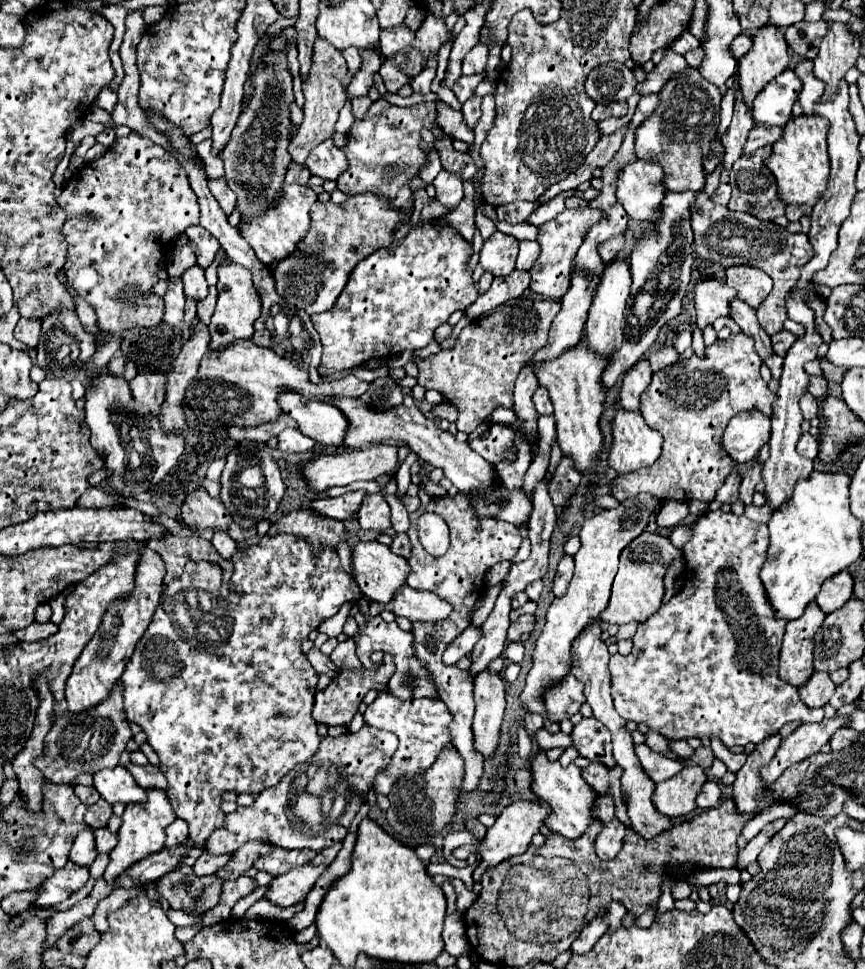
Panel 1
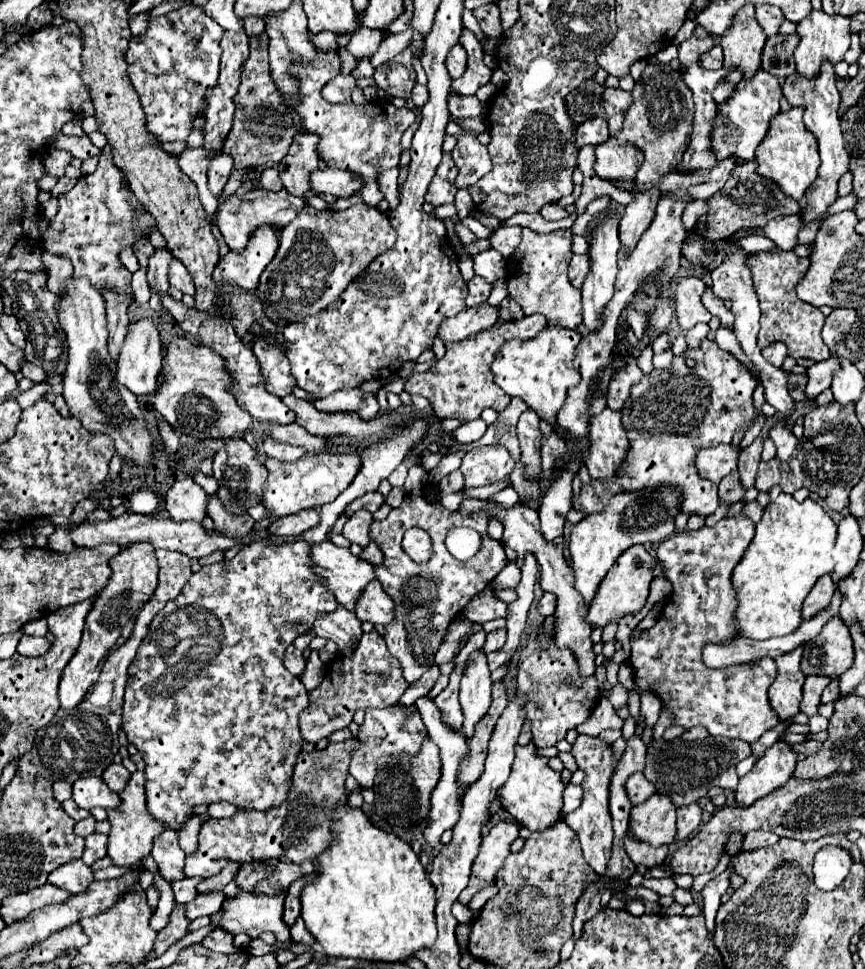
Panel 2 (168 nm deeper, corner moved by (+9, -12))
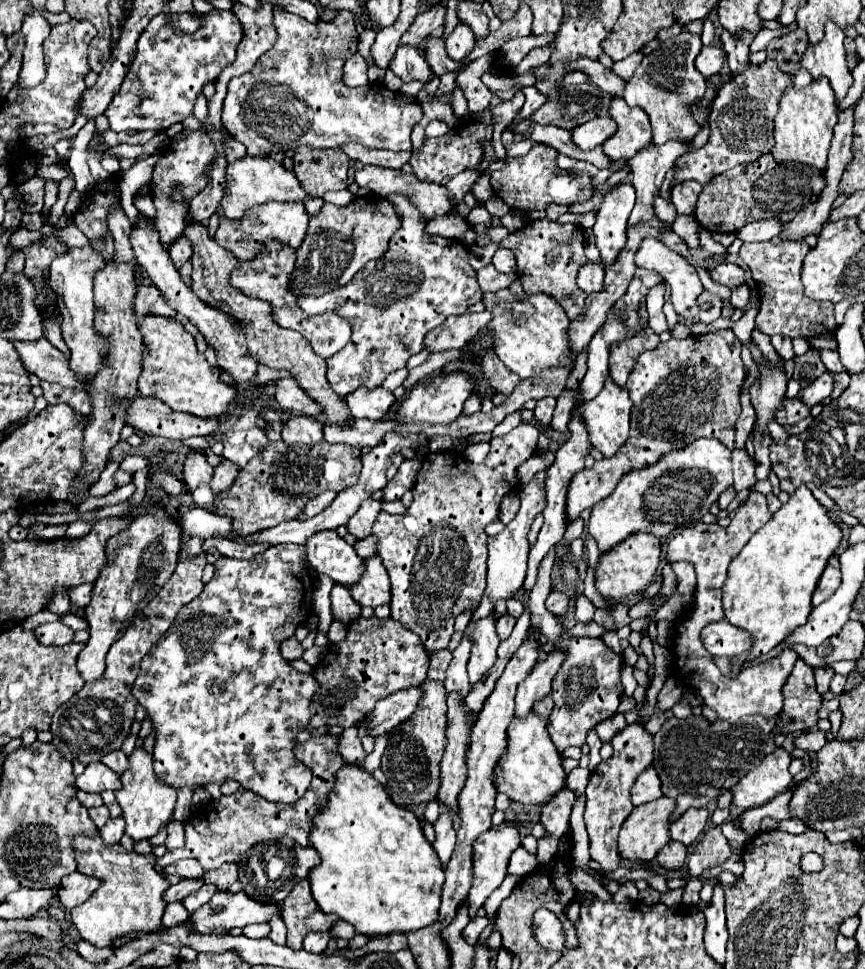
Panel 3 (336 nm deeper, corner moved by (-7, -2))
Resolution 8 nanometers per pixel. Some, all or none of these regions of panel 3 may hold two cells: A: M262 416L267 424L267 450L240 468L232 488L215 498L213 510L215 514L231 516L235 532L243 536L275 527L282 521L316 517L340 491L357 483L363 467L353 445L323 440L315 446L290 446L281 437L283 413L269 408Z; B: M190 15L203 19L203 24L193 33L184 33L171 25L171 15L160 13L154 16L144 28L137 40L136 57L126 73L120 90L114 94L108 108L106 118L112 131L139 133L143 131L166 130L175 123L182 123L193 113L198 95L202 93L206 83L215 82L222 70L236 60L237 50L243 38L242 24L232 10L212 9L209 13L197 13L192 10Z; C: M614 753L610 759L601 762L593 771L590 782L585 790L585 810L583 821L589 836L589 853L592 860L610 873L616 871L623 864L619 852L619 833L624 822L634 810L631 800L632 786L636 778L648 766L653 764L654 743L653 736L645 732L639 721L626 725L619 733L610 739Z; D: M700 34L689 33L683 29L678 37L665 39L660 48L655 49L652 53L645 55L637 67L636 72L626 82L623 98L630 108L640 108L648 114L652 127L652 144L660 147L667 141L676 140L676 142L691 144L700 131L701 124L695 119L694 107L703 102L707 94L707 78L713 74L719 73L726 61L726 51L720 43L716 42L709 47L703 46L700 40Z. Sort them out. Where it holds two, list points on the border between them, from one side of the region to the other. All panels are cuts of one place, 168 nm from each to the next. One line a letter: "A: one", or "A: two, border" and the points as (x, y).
A: two, border (336, 494), (331, 490), (317, 494), (300, 511), (297, 518)
B: one
C: one
D: two, border (703, 46), (695, 57), (694, 65), (706, 78)

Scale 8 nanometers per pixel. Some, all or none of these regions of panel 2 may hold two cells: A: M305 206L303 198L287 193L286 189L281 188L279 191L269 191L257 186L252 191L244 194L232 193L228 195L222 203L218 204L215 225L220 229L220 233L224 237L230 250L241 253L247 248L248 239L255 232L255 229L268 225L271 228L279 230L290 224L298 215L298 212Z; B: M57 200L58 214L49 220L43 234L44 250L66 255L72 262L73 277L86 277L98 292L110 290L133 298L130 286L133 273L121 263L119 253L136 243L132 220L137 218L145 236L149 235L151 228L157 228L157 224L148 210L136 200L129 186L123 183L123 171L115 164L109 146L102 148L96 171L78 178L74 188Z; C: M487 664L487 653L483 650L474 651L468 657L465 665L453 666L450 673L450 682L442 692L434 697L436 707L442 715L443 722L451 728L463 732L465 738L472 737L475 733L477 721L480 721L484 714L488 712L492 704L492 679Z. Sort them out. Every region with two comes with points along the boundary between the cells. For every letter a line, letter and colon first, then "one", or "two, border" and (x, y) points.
A: one
B: one
C: two, border (465, 665), (458, 684), (458, 701), (463, 716), (462, 731)

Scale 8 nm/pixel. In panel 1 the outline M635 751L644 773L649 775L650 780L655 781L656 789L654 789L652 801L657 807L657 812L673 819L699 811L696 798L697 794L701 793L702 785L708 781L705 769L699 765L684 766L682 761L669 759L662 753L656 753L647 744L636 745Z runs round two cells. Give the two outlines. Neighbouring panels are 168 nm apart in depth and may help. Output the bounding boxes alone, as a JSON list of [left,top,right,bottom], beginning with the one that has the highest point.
[[635,744,683,784],[652,765,707,819]]

